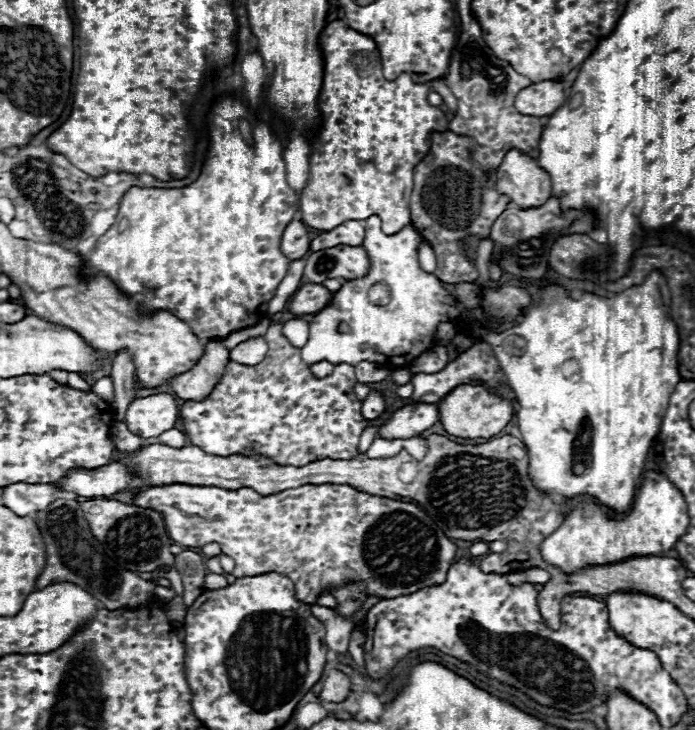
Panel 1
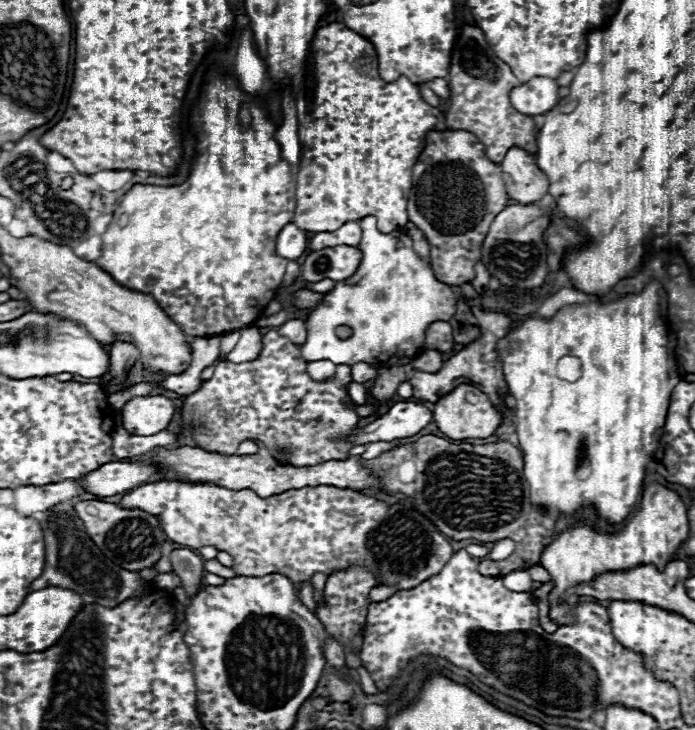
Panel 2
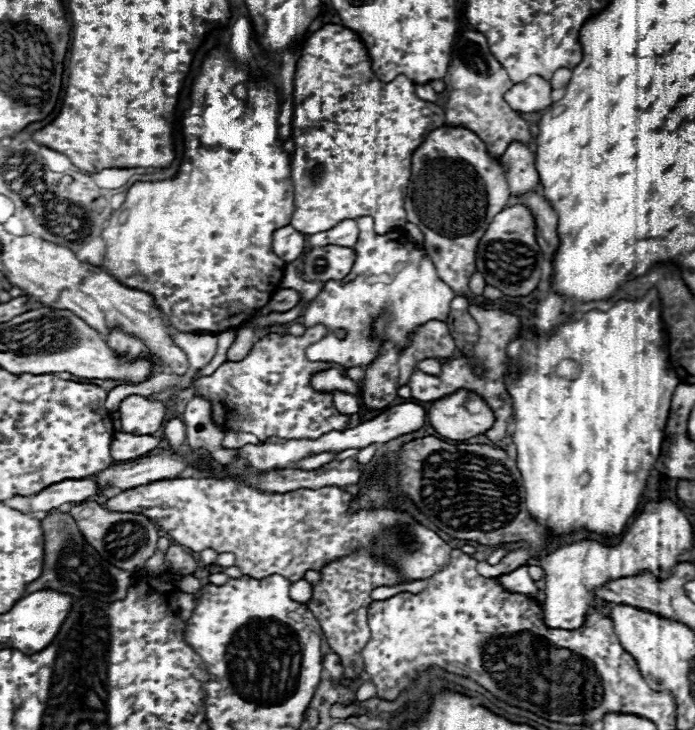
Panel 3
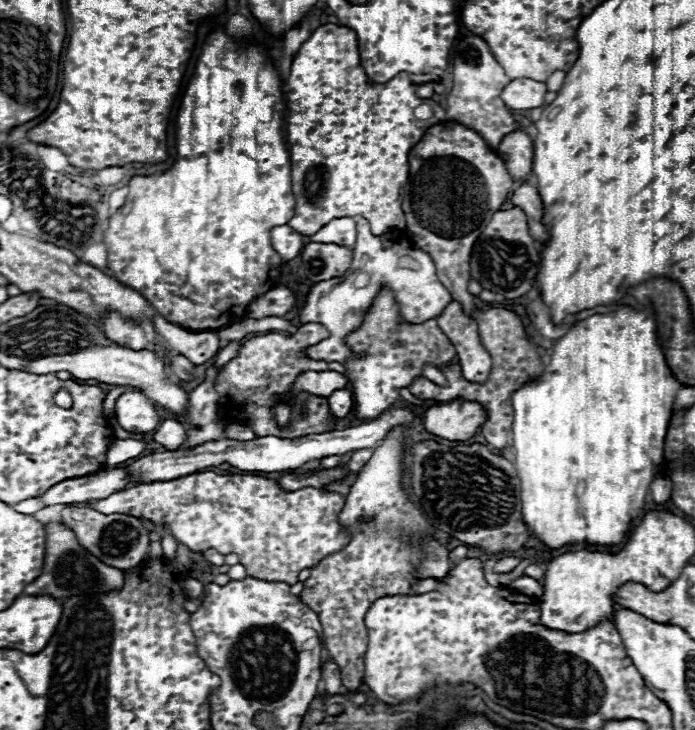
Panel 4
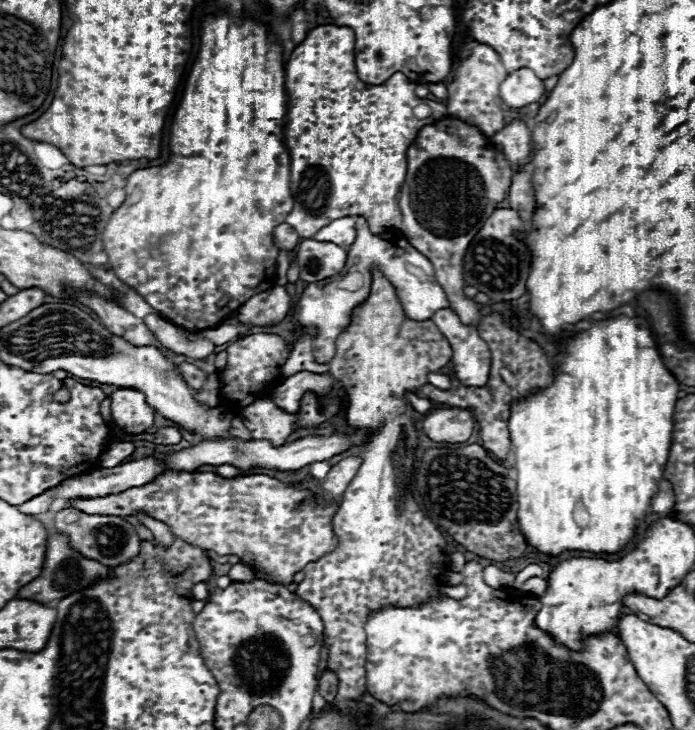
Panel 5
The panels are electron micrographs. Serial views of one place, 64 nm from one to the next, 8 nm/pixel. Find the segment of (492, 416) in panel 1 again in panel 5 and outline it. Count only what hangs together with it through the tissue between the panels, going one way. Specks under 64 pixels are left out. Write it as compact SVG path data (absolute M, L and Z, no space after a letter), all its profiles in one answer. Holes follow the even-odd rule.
M440 408L426 414L422 428L426 430L426 436L434 442L466 442L472 436L474 430L474 416L470 410L462 408Z

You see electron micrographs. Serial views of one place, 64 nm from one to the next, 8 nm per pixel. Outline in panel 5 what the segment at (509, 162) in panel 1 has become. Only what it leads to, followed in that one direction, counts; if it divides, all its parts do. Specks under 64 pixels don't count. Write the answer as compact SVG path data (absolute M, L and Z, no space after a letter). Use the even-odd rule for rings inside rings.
M512 120L492 136L492 142L504 152L512 168L520 168L532 150L532 132L524 122Z

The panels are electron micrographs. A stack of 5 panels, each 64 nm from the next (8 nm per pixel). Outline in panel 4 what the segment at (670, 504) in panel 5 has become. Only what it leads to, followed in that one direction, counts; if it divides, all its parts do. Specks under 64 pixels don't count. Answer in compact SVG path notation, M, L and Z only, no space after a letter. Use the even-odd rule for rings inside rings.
M658 476L652 484L652 500L656 504L668 504L672 496L672 480L666 476Z

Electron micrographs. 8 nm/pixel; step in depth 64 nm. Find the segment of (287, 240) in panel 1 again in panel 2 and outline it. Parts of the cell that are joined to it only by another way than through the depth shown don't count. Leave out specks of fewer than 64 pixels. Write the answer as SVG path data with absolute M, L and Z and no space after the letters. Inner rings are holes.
M292 222L286 224L276 238L276 252L278 256L286 258L286 260L298 260L304 250L308 246L308 236L304 230L300 230L298 226L294 226Z

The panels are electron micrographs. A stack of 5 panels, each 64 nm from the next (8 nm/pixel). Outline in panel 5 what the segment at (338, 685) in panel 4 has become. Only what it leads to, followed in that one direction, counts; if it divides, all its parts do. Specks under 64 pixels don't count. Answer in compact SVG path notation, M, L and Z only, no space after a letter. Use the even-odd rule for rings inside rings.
M326 670L318 682L318 692L326 704L332 704L332 700L336 698L336 688L338 688L338 678L330 670Z

